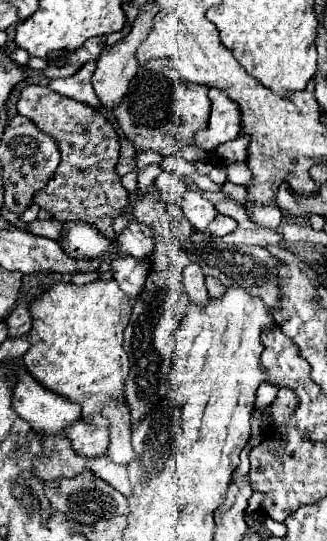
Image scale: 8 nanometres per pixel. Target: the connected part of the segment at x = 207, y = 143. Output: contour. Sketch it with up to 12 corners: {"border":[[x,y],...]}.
{"border":[[210,88],[208,128],[194,136],[206,150],[234,140],[242,130],[238,104]]}

